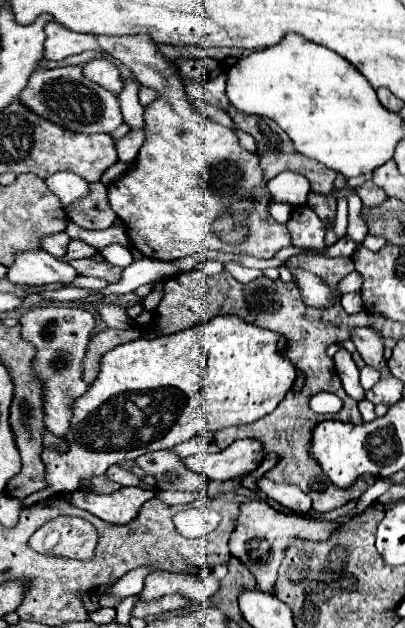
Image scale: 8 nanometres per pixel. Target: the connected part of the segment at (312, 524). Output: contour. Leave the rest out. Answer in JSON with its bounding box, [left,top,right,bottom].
[230,501,352,591]

